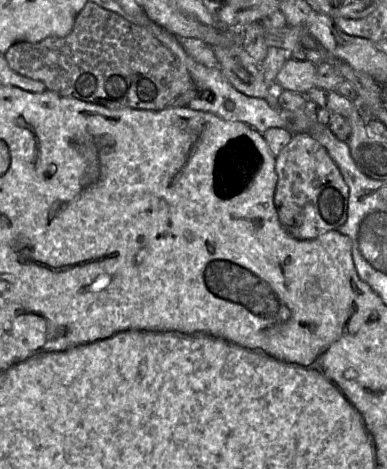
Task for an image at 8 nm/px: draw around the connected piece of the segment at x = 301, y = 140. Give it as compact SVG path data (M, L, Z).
M307 133L292 135L290 142L275 156L277 184L274 204L278 218L293 238L316 238L335 230L347 218L348 186L328 151Z

